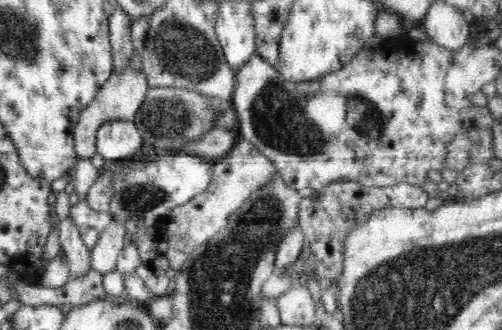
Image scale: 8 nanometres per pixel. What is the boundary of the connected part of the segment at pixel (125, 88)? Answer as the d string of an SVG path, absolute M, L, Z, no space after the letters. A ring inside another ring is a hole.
M128 66L119 72L112 71L108 83L104 83L104 87L100 87L100 91L96 92L95 98L89 105L80 110L79 120L73 131L76 155L79 159L91 158L97 152L96 132L103 123L112 120L133 121L136 112L140 109L140 104L146 99L147 92L150 91L147 82L148 79L143 70L136 71Z

